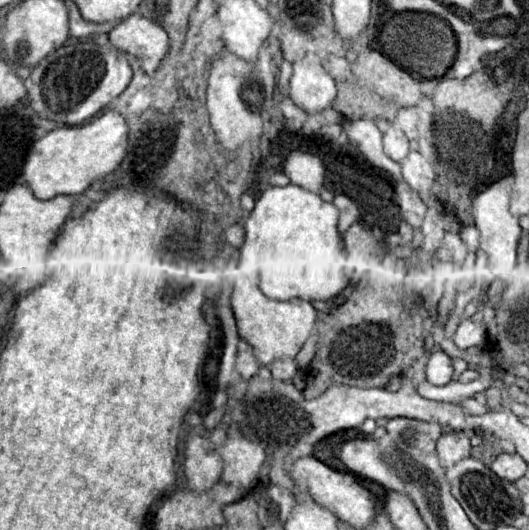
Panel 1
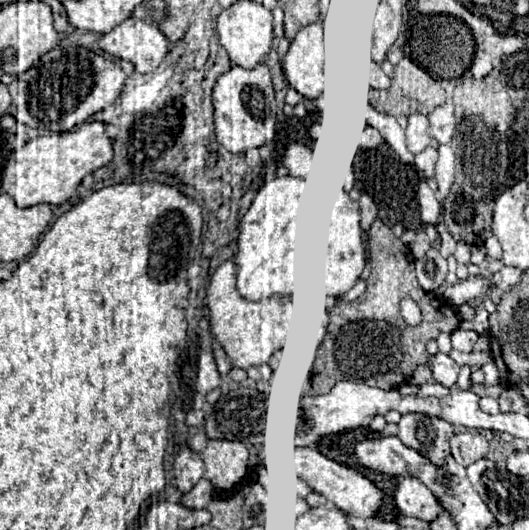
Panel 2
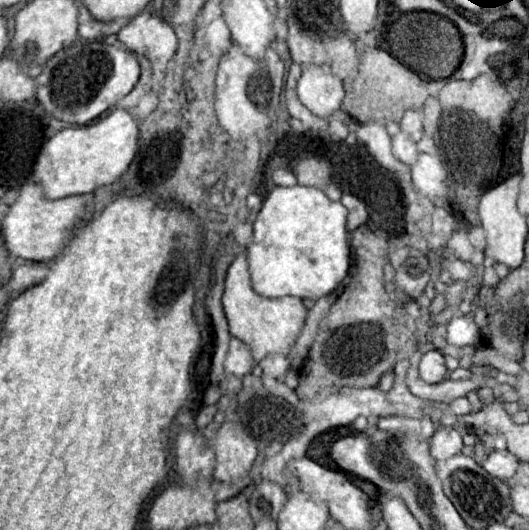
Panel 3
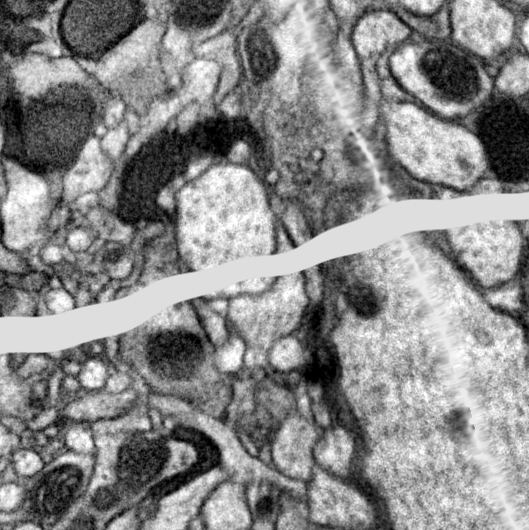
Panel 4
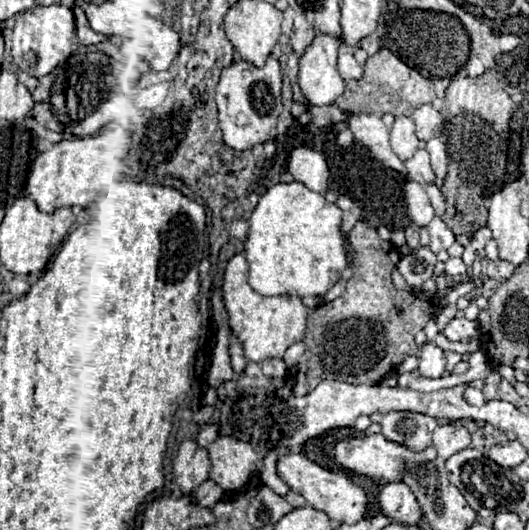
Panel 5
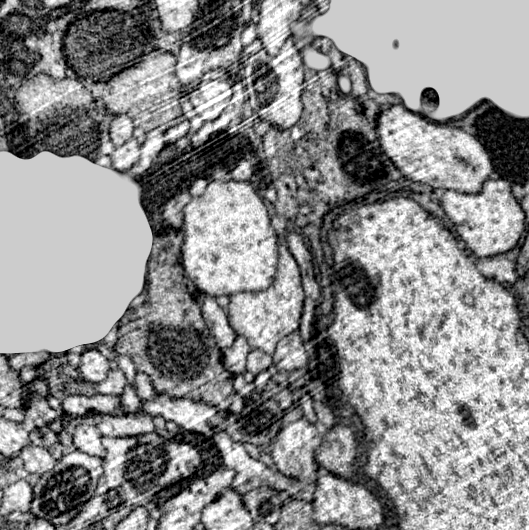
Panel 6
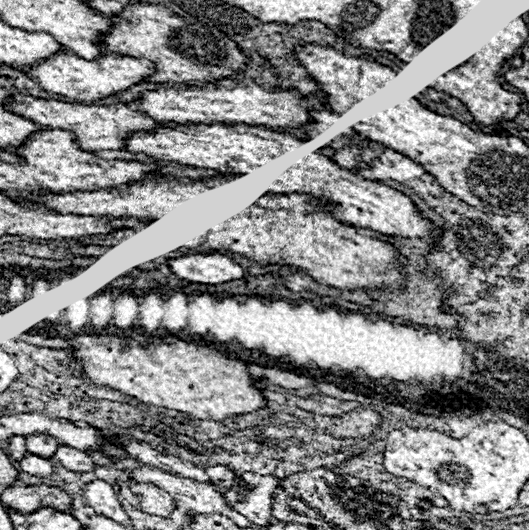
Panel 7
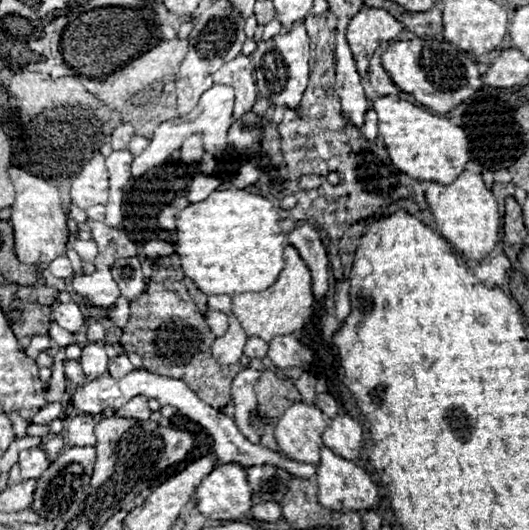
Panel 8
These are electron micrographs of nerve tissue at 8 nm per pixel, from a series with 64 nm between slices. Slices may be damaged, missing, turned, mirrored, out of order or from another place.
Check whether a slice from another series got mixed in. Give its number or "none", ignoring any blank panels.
7

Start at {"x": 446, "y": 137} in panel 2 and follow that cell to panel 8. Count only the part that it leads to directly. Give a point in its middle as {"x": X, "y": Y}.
{"x": 119, "y": 138}

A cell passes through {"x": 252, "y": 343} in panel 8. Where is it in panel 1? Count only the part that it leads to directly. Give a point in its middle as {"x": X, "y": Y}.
{"x": 283, "y": 370}

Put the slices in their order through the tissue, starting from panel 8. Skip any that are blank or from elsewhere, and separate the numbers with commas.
8, 4, 6, 3, 1, 5, 2

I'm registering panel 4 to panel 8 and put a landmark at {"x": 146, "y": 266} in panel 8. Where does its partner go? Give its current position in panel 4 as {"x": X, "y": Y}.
{"x": 141, "y": 249}

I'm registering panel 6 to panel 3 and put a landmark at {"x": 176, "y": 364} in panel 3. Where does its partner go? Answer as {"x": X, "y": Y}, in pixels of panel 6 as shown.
{"x": 350, "y": 357}

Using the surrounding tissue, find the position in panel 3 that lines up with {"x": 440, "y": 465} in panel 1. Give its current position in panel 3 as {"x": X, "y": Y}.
{"x": 432, "y": 464}

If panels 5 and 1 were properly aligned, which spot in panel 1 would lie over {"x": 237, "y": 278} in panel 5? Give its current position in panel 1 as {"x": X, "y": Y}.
{"x": 247, "y": 284}

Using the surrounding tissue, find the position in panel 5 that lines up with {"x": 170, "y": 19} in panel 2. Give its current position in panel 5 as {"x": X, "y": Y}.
{"x": 180, "y": 18}

